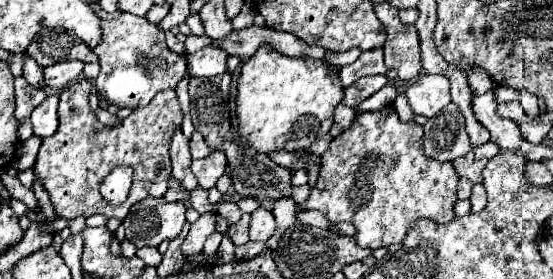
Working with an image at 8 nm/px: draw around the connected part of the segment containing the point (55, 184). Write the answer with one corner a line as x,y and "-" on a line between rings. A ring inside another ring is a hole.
83,78
79,82
69,84
59,94
61,118
59,130
55,136
45,138
37,162
33,166
35,176
43,180
45,190
49,192
51,204
59,218
75,218
75,216
91,216
103,214
107,218
123,220
133,204
147,196
163,196
169,188
171,178
171,158
169,144
171,136
183,124
181,104
177,100
175,90
159,92
147,106
135,108
125,120
117,126
105,126
97,120
93,110
89,108
89,80
-
119,164
133,166
133,186
125,204
111,206
101,194
99,186
105,176

